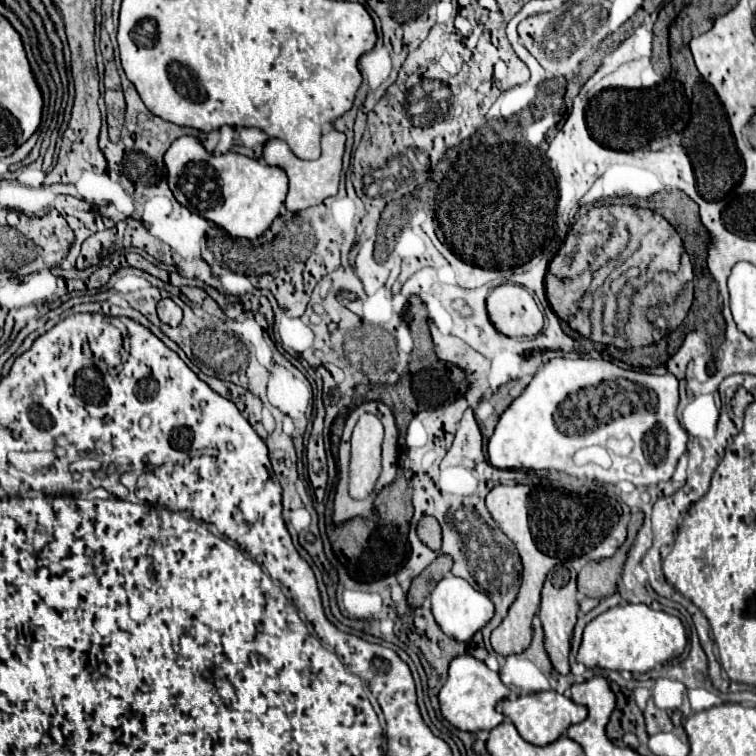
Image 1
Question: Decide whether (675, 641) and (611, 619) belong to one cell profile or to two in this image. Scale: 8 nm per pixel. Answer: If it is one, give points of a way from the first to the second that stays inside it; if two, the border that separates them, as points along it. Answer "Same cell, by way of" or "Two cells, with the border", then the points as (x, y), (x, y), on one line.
Same cell, by way of (678, 639), (667, 623)

